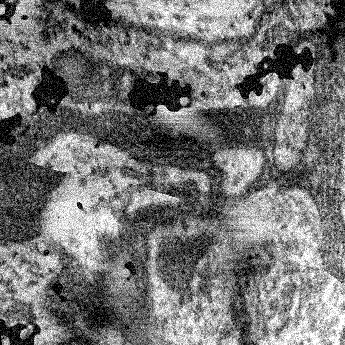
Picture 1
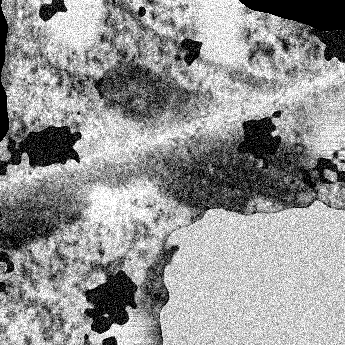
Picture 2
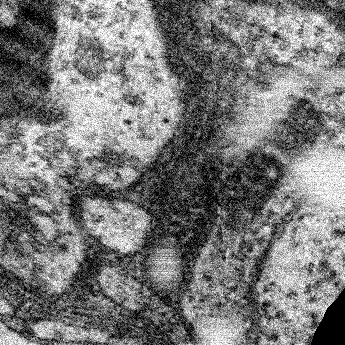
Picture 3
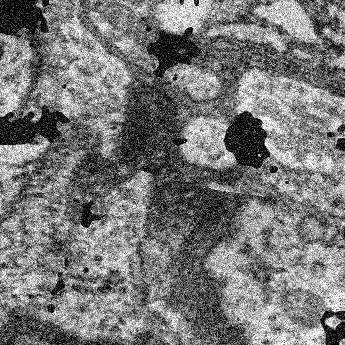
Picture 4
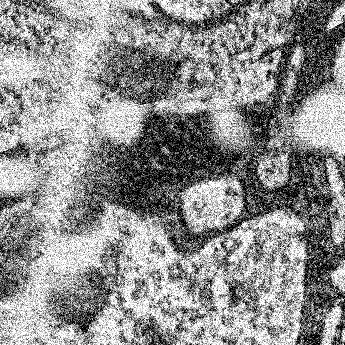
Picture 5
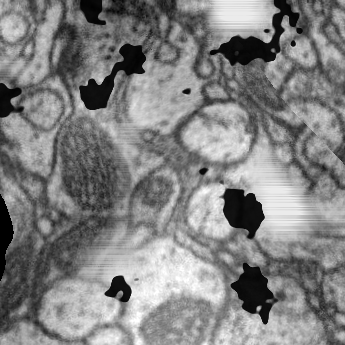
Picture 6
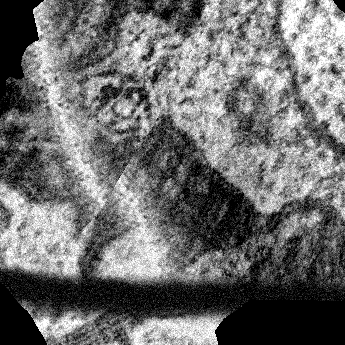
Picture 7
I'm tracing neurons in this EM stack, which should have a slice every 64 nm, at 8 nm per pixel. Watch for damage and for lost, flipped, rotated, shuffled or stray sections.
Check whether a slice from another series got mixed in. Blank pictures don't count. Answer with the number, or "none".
6

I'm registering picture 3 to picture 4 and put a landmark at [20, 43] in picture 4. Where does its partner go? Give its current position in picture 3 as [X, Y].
[269, 309]

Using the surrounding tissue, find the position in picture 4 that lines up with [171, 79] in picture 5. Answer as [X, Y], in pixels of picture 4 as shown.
[74, 126]

